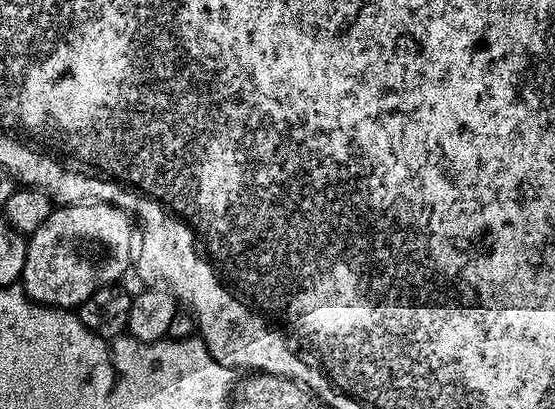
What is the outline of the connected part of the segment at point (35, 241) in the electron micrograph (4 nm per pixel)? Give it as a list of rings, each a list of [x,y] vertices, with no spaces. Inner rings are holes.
[[[111,203],[56,206],[45,225],[41,225],[41,229],[27,239],[21,280],[24,293],[31,298],[31,302],[41,303],[45,307],[77,309],[89,297],[93,297],[97,289],[118,284],[127,266],[133,263],[137,227],[131,224],[131,219],[128,212]]]

